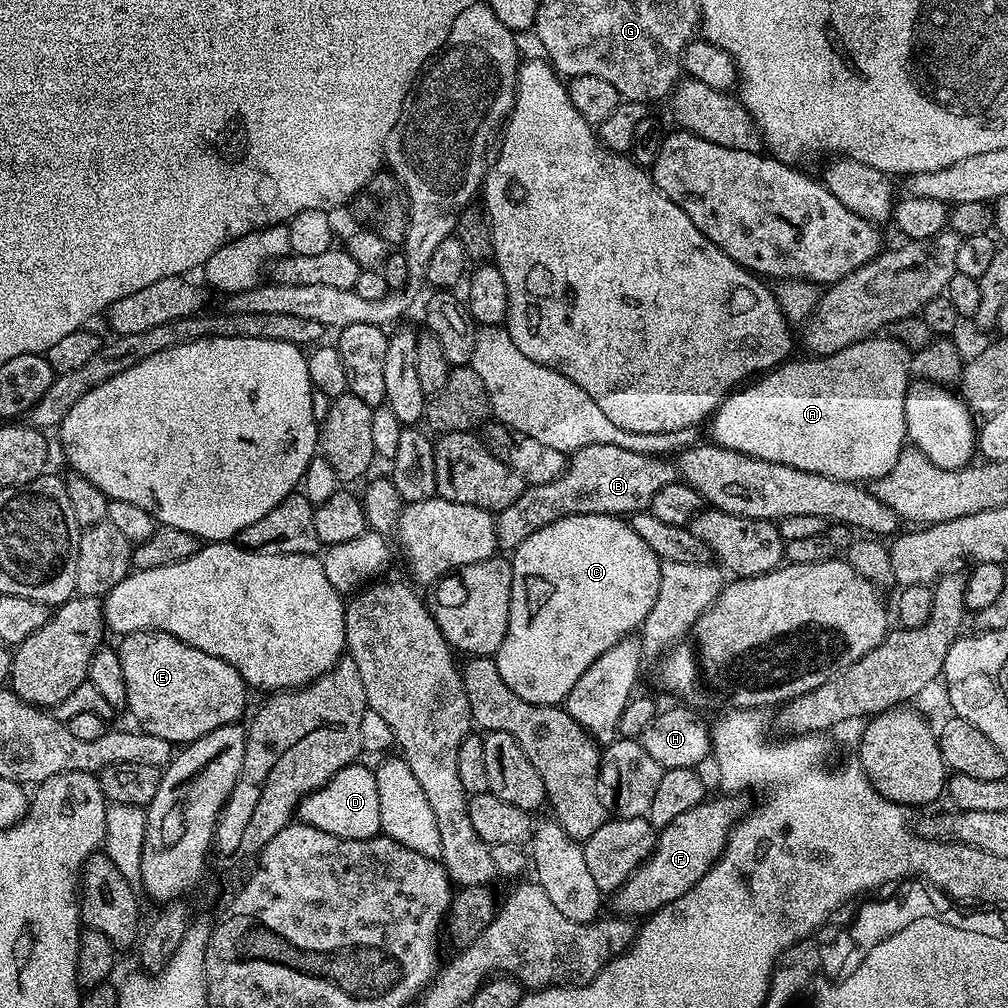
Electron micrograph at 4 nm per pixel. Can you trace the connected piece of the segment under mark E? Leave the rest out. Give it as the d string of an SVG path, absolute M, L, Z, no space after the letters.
M132 632L119 642L122 674L126 674L127 711L132 712L143 731L166 738L166 742L174 746L183 746L241 719L250 689L244 683L242 674L238 674L234 666L222 662L222 658L214 658L165 632Z

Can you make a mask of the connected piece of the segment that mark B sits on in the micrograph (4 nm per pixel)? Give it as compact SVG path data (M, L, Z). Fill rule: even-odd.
M591 444L581 448L578 454L571 457L564 475L559 479L549 484L525 487L524 493L516 501L498 513L495 517L496 543L501 549L515 550L519 544L526 542L526 538L530 538L530 534L542 530L542 526L563 516L578 516L581 512L597 512L603 516L643 512L667 484L673 483L674 468L673 465L671 468L668 463L667 459L626 450L622 446L614 446L613 444Z

